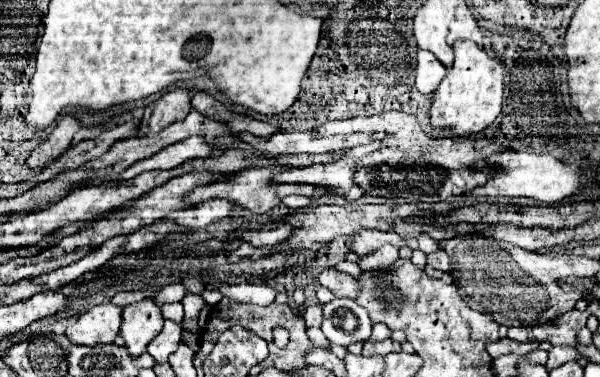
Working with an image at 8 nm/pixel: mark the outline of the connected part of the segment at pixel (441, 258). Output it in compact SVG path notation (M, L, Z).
M437 250L433 254L427 256L427 264L435 270L443 270L443 272L451 272L453 270L453 264L451 264L451 258L447 256L445 250Z

